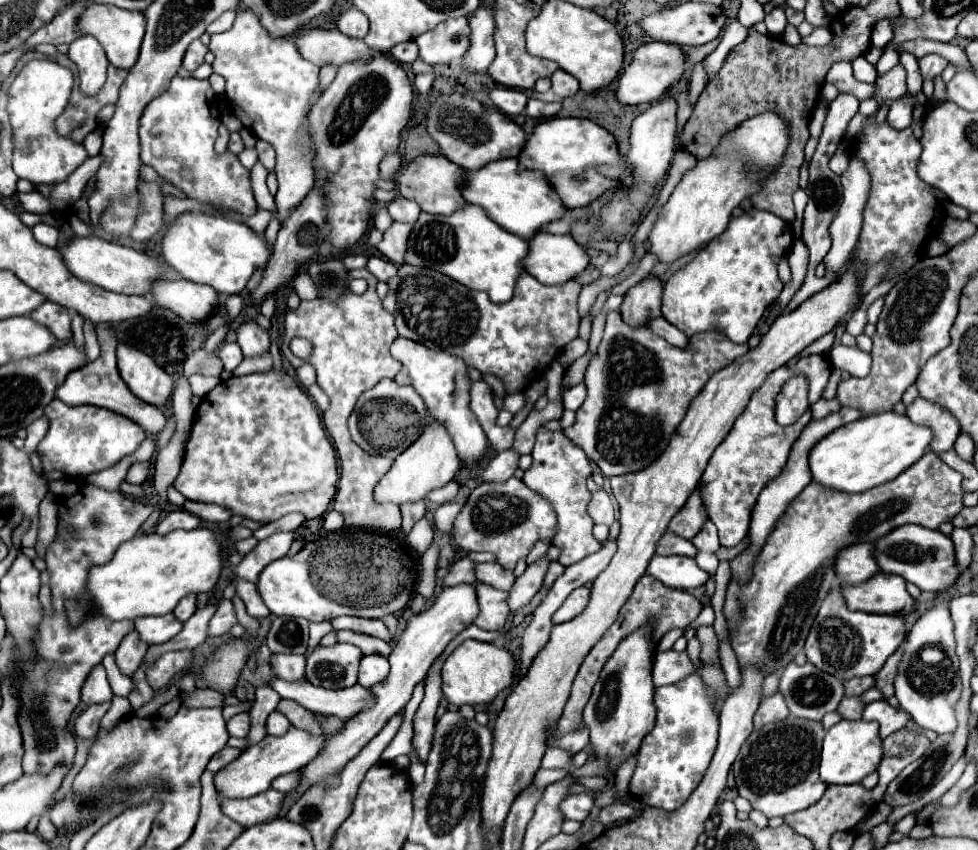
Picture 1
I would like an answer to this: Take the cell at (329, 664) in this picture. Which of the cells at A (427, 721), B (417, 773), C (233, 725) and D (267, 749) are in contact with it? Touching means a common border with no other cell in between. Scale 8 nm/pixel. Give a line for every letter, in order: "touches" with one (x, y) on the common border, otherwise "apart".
A: apart
B: apart
C: apart
D: apart

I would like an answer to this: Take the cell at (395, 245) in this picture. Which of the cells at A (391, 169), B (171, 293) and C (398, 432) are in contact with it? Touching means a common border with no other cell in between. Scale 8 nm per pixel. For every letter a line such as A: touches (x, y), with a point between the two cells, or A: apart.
A: apart
B: apart
C: apart

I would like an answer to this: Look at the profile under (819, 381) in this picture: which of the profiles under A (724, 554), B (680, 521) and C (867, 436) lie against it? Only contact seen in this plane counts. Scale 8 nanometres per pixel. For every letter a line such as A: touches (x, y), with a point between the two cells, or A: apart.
A: touches (735, 545)
B: touches (701, 503)
C: apart

